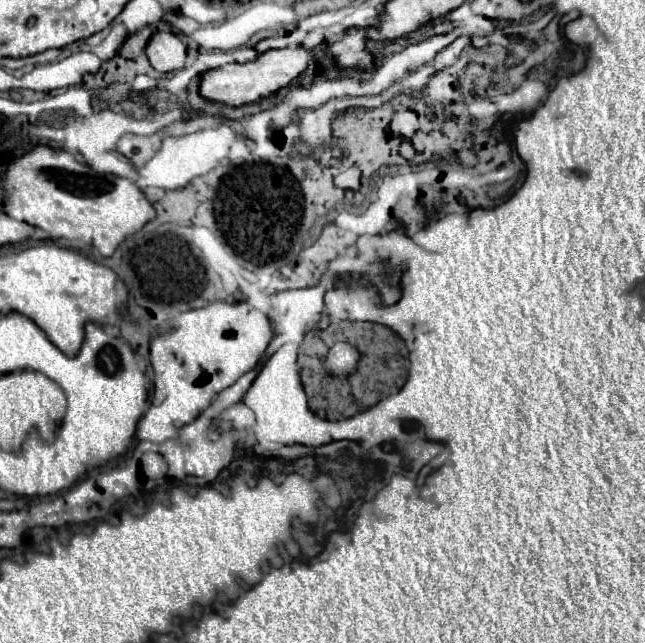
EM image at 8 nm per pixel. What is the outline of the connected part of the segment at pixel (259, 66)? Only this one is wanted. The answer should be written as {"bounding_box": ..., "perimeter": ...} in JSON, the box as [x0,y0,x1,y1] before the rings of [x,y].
{"bounding_box":[199,46,315,106],"perimeter":[[[303,46],[297,48],[283,48],[283,50],[267,50],[257,60],[245,62],[245,64],[225,64],[219,68],[205,70],[201,74],[199,94],[211,102],[221,102],[225,106],[245,106],[261,102],[263,98],[269,98],[277,94],[281,88],[289,86],[295,78],[299,78],[307,68],[309,62],[315,58],[313,50],[305,50]]]}

